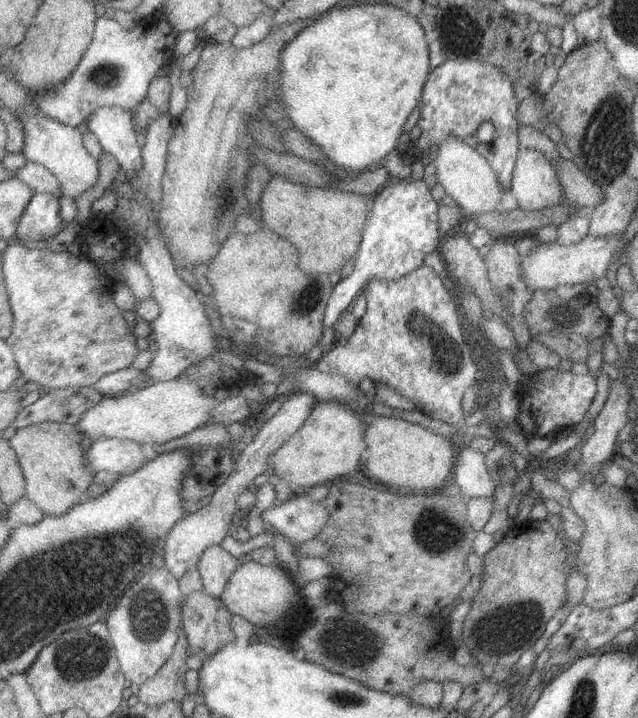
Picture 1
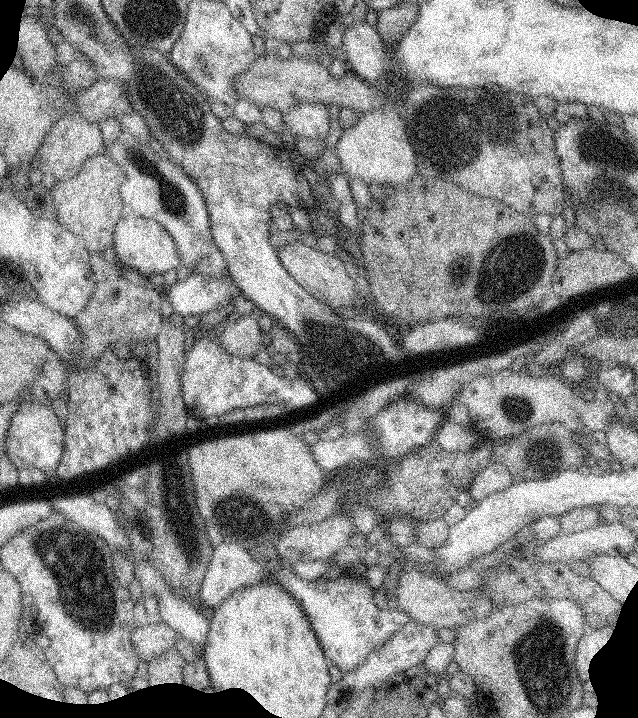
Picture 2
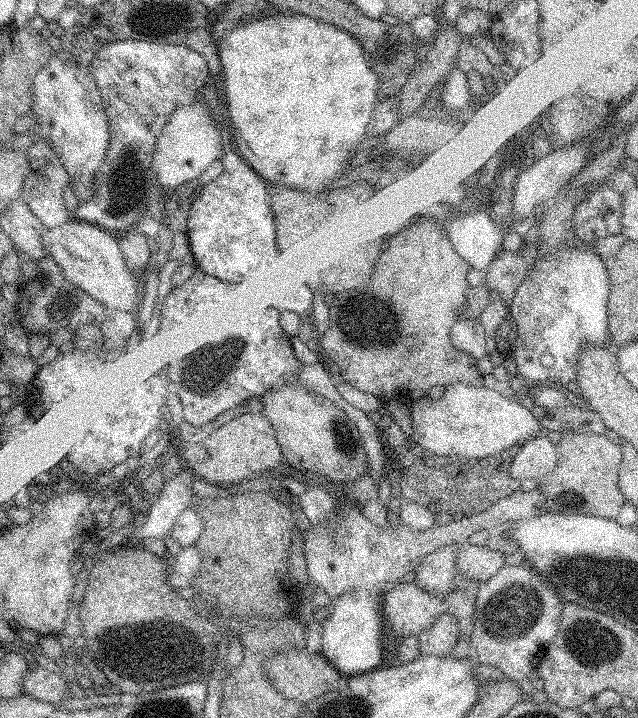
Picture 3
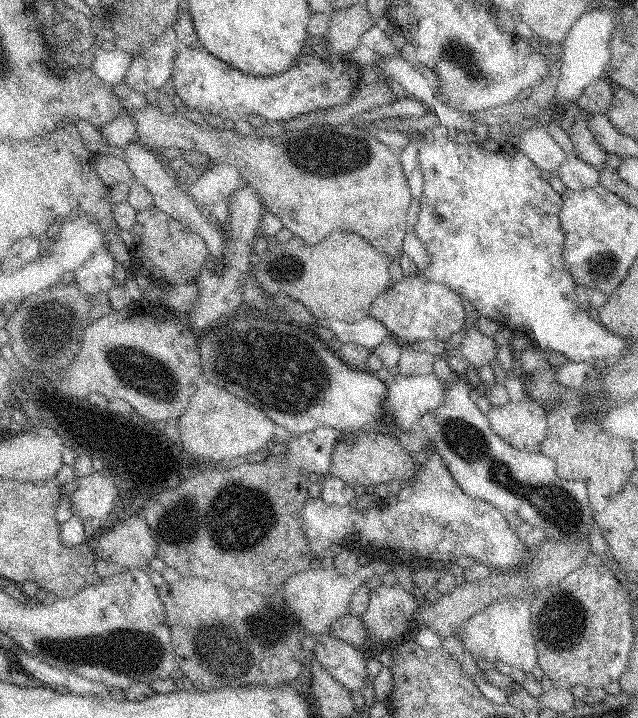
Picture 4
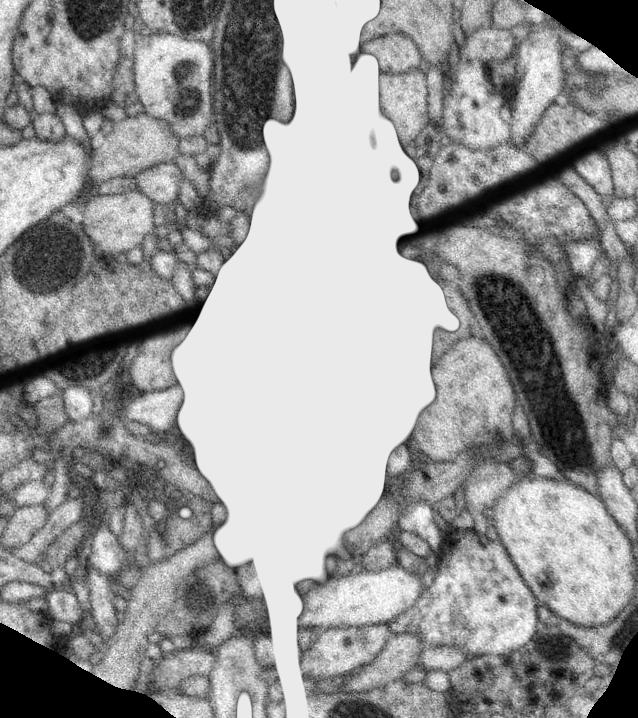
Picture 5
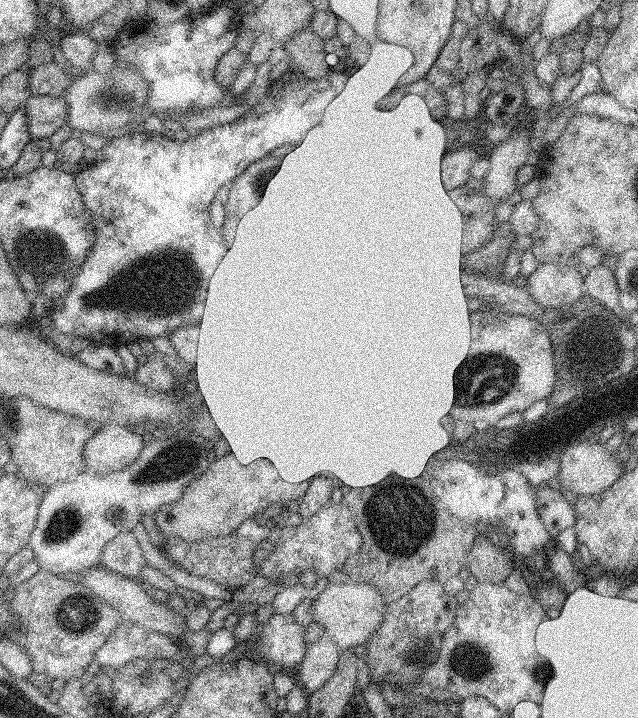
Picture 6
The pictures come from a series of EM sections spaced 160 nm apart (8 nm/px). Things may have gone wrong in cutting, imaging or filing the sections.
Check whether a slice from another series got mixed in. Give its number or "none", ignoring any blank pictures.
none

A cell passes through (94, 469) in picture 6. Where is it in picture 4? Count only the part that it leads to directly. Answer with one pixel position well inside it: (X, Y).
(523, 425)

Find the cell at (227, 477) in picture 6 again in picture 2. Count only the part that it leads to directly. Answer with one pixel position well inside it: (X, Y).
(323, 277)

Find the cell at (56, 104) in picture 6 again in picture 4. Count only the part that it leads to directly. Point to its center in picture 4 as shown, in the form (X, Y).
(626, 147)

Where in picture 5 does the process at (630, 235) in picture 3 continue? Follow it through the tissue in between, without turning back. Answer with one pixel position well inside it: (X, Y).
(623, 162)

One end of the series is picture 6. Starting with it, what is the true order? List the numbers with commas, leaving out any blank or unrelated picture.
6, 4, 2, 5, 1, 3

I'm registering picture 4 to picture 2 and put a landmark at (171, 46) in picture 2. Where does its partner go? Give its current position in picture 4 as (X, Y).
(535, 610)

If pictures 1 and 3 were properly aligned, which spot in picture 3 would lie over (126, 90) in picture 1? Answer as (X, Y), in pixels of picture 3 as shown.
(504, 64)

